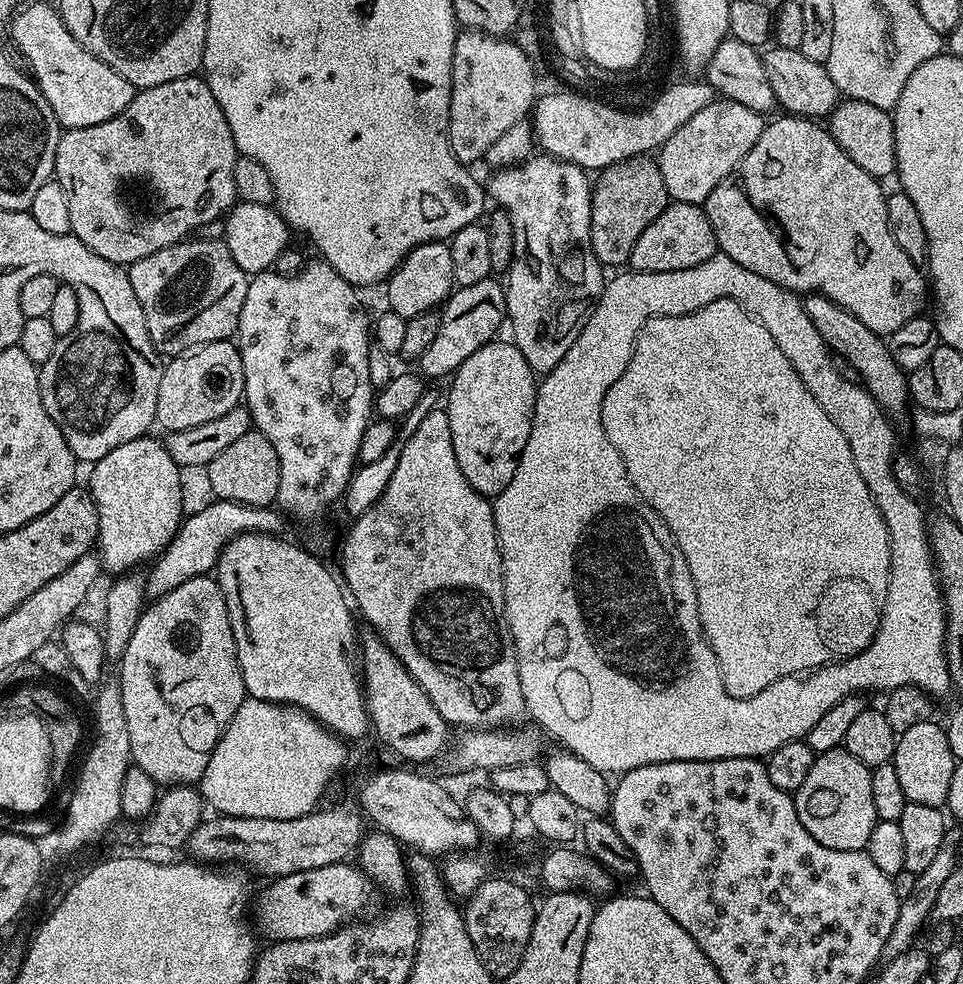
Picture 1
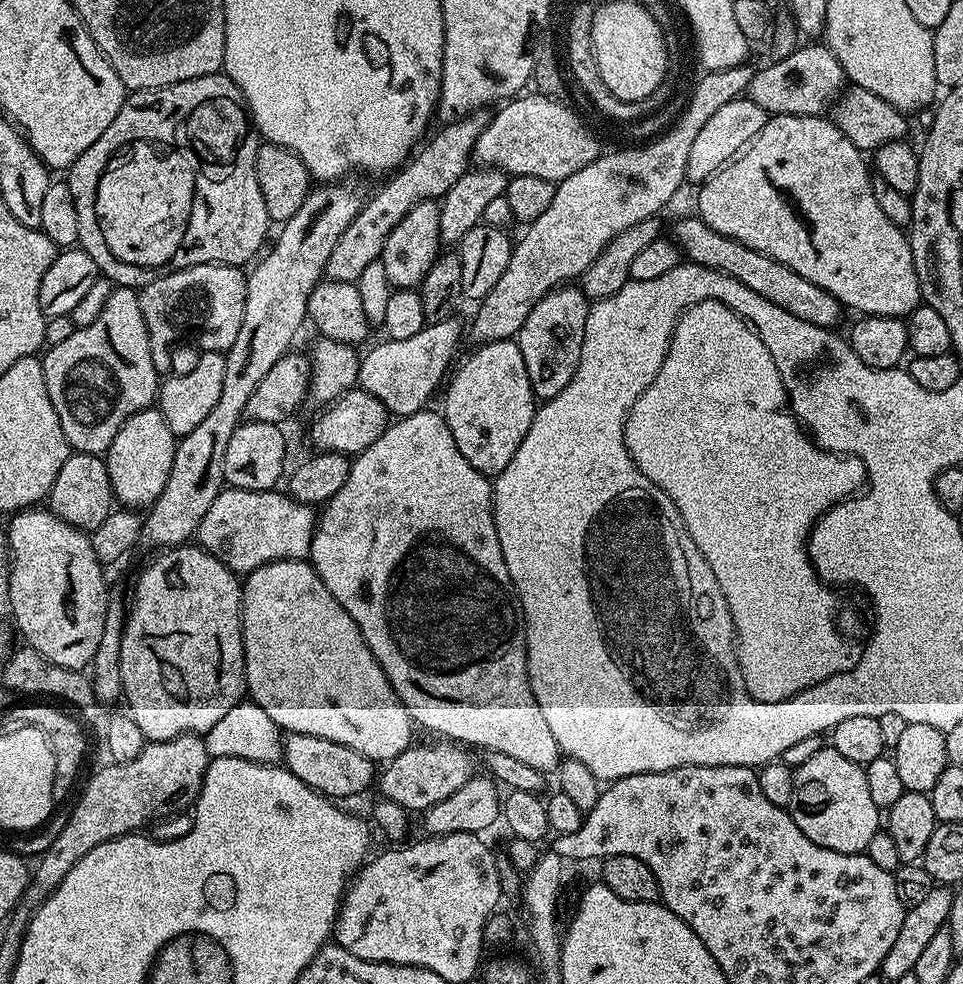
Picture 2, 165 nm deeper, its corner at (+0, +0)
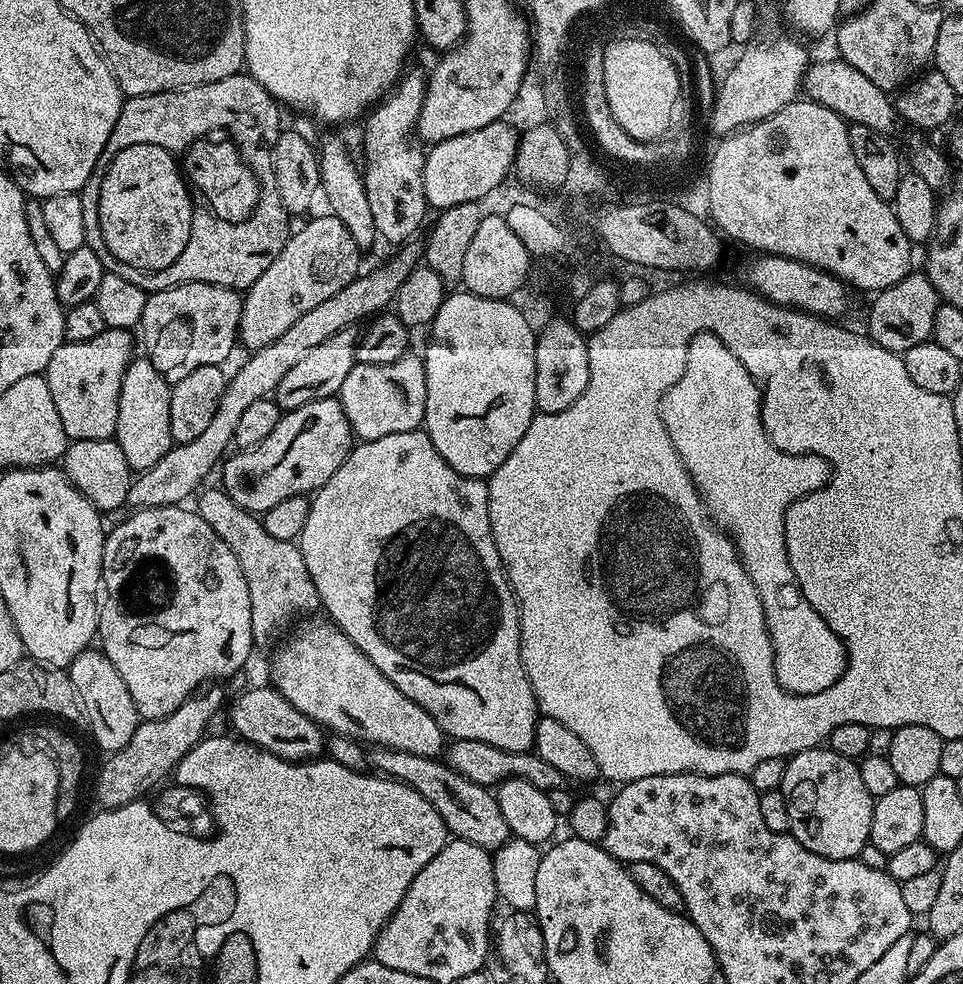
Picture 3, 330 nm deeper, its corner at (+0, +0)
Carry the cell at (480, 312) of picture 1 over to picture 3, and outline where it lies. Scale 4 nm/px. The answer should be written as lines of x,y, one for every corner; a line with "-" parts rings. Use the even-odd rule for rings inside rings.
405,354
398,362
361,364
346,374
338,399
357,441
386,438
386,434
415,432
424,423
426,410
426,370
419,355

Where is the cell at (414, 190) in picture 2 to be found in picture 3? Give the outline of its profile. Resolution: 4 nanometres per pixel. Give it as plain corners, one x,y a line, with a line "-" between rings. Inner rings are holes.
316,216
297,232
295,229
278,258
274,258
274,262
270,262
264,273
243,293
239,343
245,344
248,350
255,350
282,338
306,310
314,310
314,306
326,302
326,298
338,294
338,290
361,275
360,256
362,250
336,216

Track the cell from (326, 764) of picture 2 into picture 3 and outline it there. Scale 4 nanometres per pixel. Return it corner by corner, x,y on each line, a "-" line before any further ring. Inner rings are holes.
275,687
252,688
244,692
232,704
232,720
230,716
230,728
241,740
247,740
250,744
256,744
265,748
270,754
274,754
283,760
303,762
323,757
326,752
326,732
319,724
316,724
302,710
290,706
281,692

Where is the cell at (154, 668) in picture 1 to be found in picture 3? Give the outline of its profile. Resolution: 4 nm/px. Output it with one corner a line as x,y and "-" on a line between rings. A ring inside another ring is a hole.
158,506
157,508
137,508
128,516
116,529
109,531
104,537
104,553
102,554
102,599
98,604
98,644
106,654
106,658
110,658
110,662
114,662
114,670
118,670
118,674
122,674
122,682
126,682
126,690
130,690
130,698
134,698
134,706
138,710
138,714
145,720
157,720
166,714
170,714
174,710
178,710
178,706
182,706
182,702
197,690
207,685
209,682
224,682
227,676
232,676
244,663
248,660
248,655
254,652
252,642
252,623
250,622
250,590
246,590
246,578
242,578
242,566
238,566
238,558
234,558
234,550
230,550
230,546
226,546
226,542
222,542
222,538
218,538
218,534
214,534
214,530
210,530
210,526
206,526
206,522
200,517
199,512
188,506

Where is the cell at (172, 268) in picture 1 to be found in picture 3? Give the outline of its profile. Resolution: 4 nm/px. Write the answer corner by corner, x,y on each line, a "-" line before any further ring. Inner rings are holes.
194,282
193,284
175,284
173,288
161,288
153,291
146,302
146,310
142,310
142,318
138,325
138,340
144,343
143,355
154,366
154,370
158,370
158,374
162,374
162,378
170,386
178,383
182,378
186,378
186,374
190,374
193,370
198,370
198,366
214,366
215,364
223,365
224,359
232,352
232,347
237,347
238,333
240,330
240,315
242,314
242,296
237,289
223,288
217,284
203,284
202,282

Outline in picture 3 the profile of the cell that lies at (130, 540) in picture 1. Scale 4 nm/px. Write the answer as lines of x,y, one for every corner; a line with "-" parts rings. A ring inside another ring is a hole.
147,358
133,359
122,378
122,390
118,398
118,422
114,439
122,446
126,462
137,473
146,471
162,454
171,450
174,443
170,434
170,394
172,389
162,374
154,370

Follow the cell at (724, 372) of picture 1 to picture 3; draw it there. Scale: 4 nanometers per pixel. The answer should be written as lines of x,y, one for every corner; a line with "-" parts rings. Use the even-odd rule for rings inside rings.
700,332
688,347
686,370
682,370
682,378
678,378
678,382
674,382
674,386
670,386
670,390
666,390
660,400
660,417
666,426
666,434
670,434
670,442
674,442
674,450
696,483
709,517
717,528
732,537
746,574
758,590
768,637
772,640
772,650
776,657
774,670
777,684
782,685
785,692
792,692
796,696
818,694
842,678
848,665
848,654
838,634
834,634
834,630
830,630
814,606
806,602
794,578
794,570
790,570
784,523
786,510
790,510
798,498
828,483
832,466
820,456
795,456
775,448
760,417
761,395
761,385
749,374
746,366
742,366
742,362
730,354
722,338
712,332

